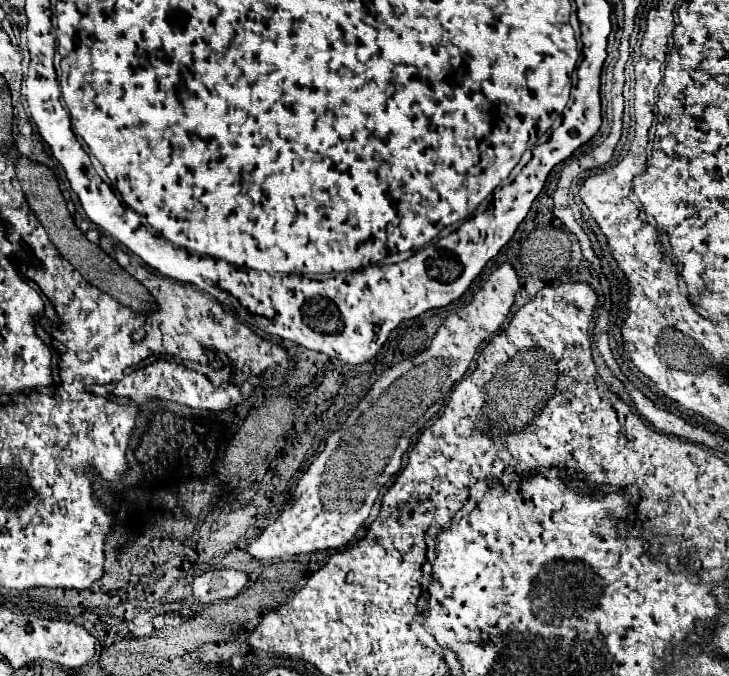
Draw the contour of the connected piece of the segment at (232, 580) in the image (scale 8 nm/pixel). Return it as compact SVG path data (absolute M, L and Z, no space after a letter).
M210 570L194 578L192 592L200 602L216 602L234 598L246 584L248 576L238 570Z

